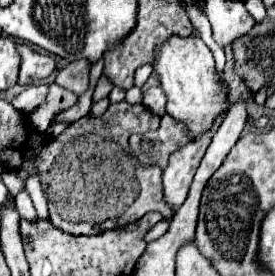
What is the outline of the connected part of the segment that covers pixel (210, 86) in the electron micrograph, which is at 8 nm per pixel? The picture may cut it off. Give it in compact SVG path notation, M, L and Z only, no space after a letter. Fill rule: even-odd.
M172 35L160 45L156 45L152 67L158 73L160 87L168 97L168 105L166 105L168 113L176 121L186 123L188 131L194 137L200 137L212 125L214 117L228 109L226 89L222 89L216 83L212 51L206 47L206 43L198 35L190 35L190 37Z

